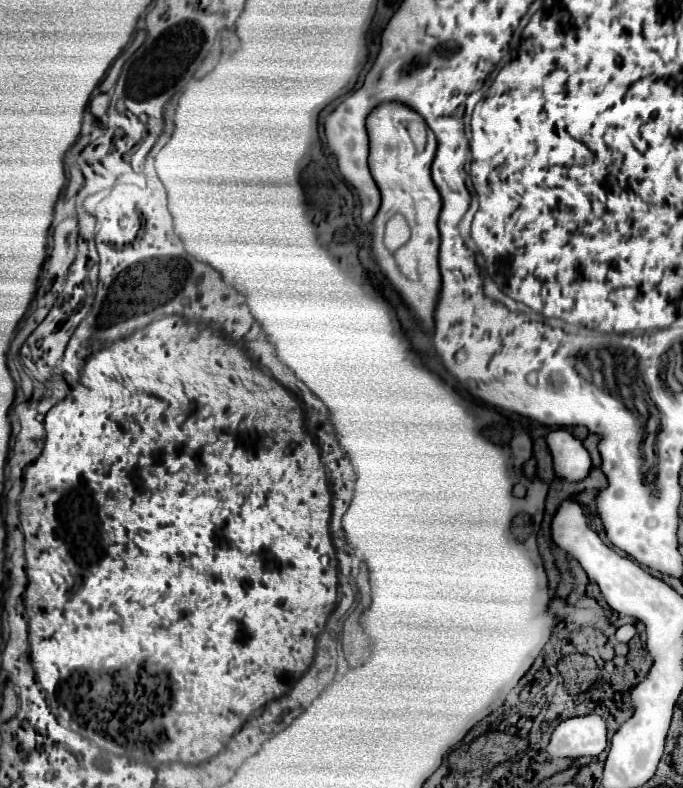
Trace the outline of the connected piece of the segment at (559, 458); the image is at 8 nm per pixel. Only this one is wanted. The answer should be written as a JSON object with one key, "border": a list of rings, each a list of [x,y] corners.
{"border":[[[556,430],[546,438],[554,458],[554,470],[566,480],[582,480],[592,468],[590,454],[568,430]]]}

